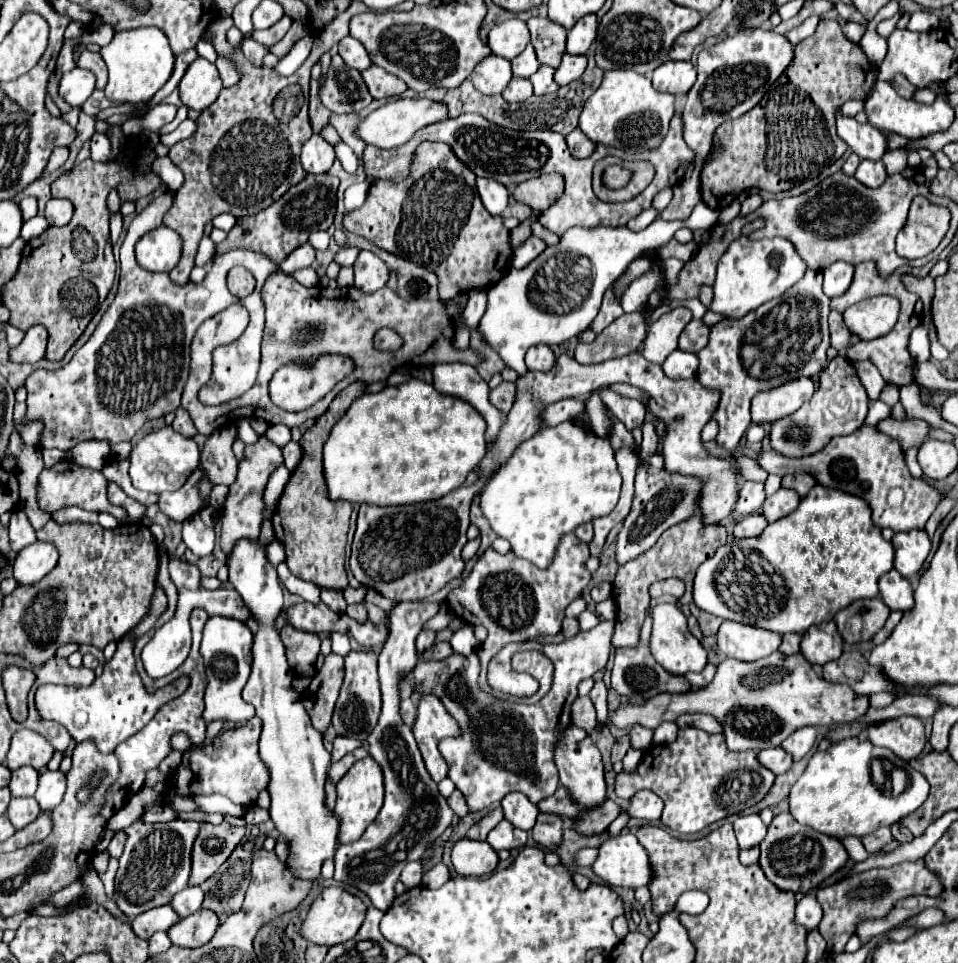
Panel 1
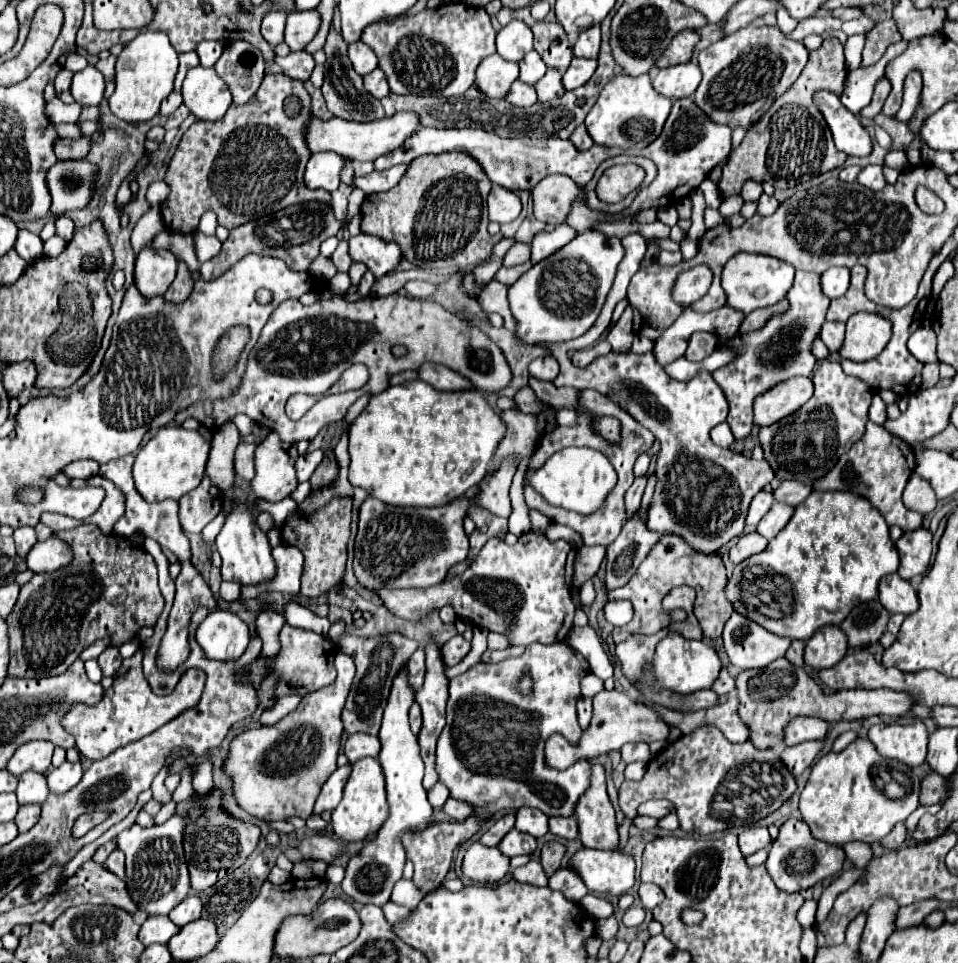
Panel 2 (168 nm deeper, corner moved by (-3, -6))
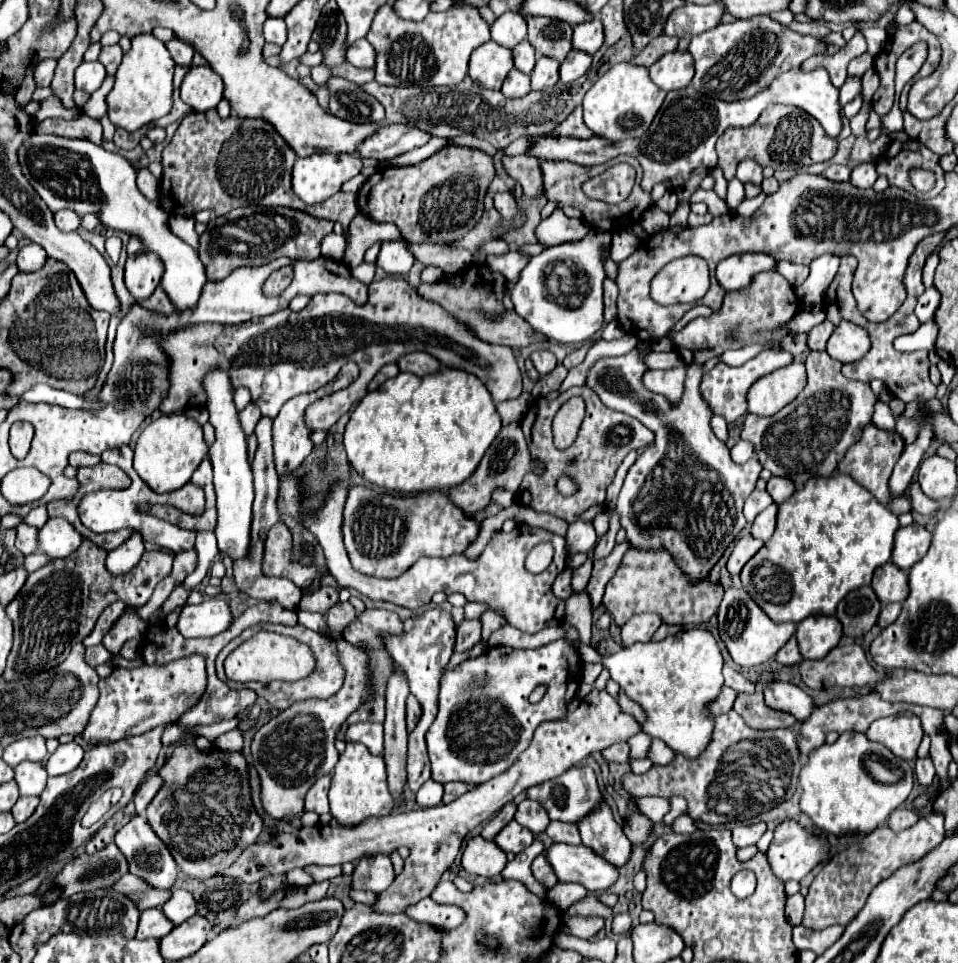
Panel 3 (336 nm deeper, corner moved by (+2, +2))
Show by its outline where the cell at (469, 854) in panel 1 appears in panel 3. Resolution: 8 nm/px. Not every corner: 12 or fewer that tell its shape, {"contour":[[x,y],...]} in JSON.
{"contour":[[474,837],[462,867],[492,879],[506,867],[506,853],[494,841]]}

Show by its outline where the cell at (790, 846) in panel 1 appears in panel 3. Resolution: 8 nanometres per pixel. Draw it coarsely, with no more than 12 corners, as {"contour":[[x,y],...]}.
{"contour":[[788,819],[766,855],[780,881],[800,881],[826,859],[824,835]]}

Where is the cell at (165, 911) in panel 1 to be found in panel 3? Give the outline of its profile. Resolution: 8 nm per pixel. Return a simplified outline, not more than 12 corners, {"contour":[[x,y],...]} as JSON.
{"contour":[[160,909],[140,915],[138,939],[162,939],[172,923]]}

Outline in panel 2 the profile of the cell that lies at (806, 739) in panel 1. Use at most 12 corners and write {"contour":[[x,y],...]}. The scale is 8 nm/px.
{"contour":[[797,717],[785,729],[785,745],[823,739],[827,723]]}

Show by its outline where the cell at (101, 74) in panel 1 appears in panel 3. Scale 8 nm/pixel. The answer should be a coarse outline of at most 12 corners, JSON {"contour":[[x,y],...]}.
{"contour":[[120,45],[102,47],[100,63],[114,75],[120,61]]}

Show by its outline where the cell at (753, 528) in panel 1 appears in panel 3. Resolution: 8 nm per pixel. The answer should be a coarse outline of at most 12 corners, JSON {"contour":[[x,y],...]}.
{"contour":[[752,535],[738,539],[728,565],[730,575],[742,567],[760,551],[764,543]]}

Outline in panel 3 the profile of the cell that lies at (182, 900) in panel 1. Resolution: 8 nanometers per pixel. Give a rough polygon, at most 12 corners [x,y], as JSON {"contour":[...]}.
{"contour":[[174,889],[162,911],[174,925],[196,913],[192,893]]}

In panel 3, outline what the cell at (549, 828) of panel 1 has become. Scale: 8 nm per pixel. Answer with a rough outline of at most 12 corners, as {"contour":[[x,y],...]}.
{"contour":[[538,855],[532,863],[534,877],[552,889],[558,883],[550,863],[544,855]]}

